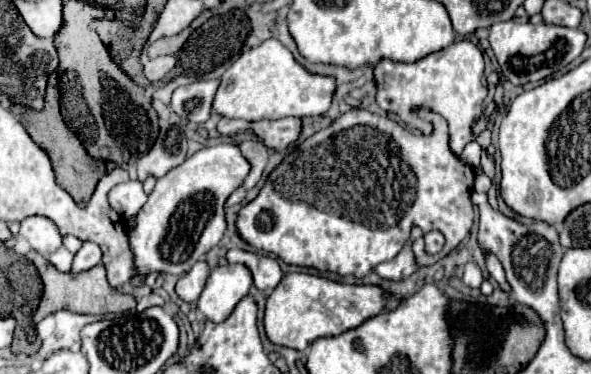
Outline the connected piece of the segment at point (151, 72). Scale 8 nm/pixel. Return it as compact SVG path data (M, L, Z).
M147 44L143 48L140 57L144 75L149 81L161 81L161 79L163 79L163 77L176 66L177 58L171 55L149 59L146 50Z

